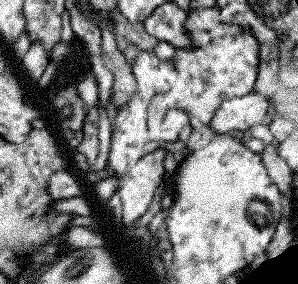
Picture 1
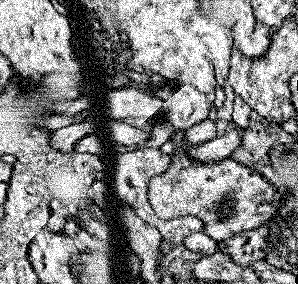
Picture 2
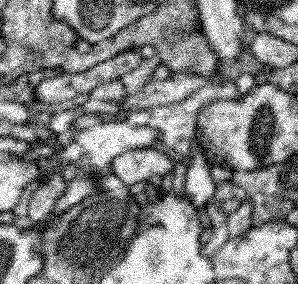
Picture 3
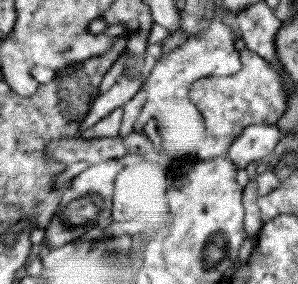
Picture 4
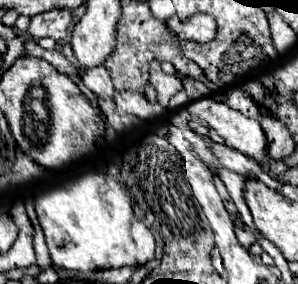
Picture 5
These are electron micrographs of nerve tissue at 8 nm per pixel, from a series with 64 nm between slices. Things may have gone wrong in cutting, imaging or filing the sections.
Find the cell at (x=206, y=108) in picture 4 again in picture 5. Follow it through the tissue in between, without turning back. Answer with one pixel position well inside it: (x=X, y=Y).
(x=45, y=109)

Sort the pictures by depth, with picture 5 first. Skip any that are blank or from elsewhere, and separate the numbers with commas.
5, 3, 2, 1, 4

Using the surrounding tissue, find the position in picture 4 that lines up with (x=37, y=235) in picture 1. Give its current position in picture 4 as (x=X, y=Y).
(x=18, y=181)

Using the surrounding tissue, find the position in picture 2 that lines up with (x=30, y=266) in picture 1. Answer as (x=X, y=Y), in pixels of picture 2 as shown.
(x=33, y=86)

